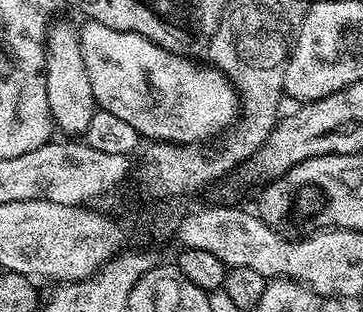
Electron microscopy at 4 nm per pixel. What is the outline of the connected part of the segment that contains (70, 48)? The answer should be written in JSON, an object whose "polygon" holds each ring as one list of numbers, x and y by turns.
{"polygon":[[49,24,48,36,44,39,44,74,46,75,46,99,48,100,48,115,53,126,61,129,64,135,84,135,98,110,94,91,90,87,90,75,86,75,86,63,82,59,80,37,75,28,68,25]]}

